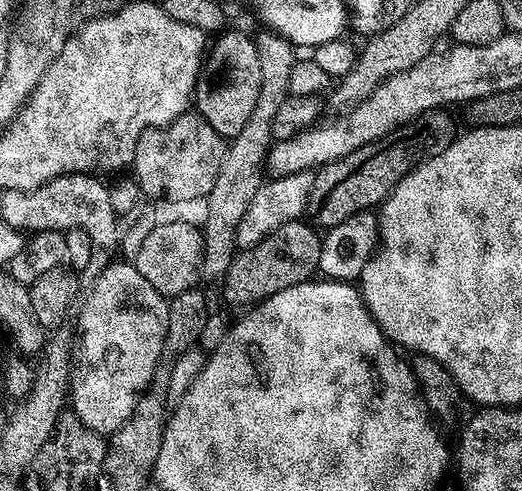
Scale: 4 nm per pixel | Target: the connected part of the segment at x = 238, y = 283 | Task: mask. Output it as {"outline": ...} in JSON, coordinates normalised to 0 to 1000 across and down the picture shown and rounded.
{"outline":[[[586,448],[546,454],[531,462],[531,470],[500,487],[500,495],[452,513],[425,574],[427,589],[446,619],[487,623],[531,593],[546,593],[546,585],[598,570],[611,556],[617,501],[613,477]]]}

